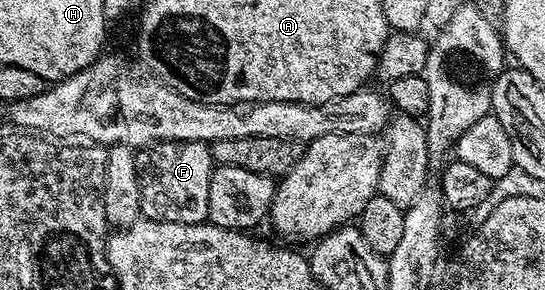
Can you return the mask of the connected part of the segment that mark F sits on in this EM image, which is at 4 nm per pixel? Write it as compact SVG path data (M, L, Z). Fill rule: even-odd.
M158 141L144 150L145 158L139 161L141 183L141 211L150 221L166 221L167 223L187 223L200 225L209 216L207 211L207 187L209 174L215 166L209 154L209 145L204 141Z

